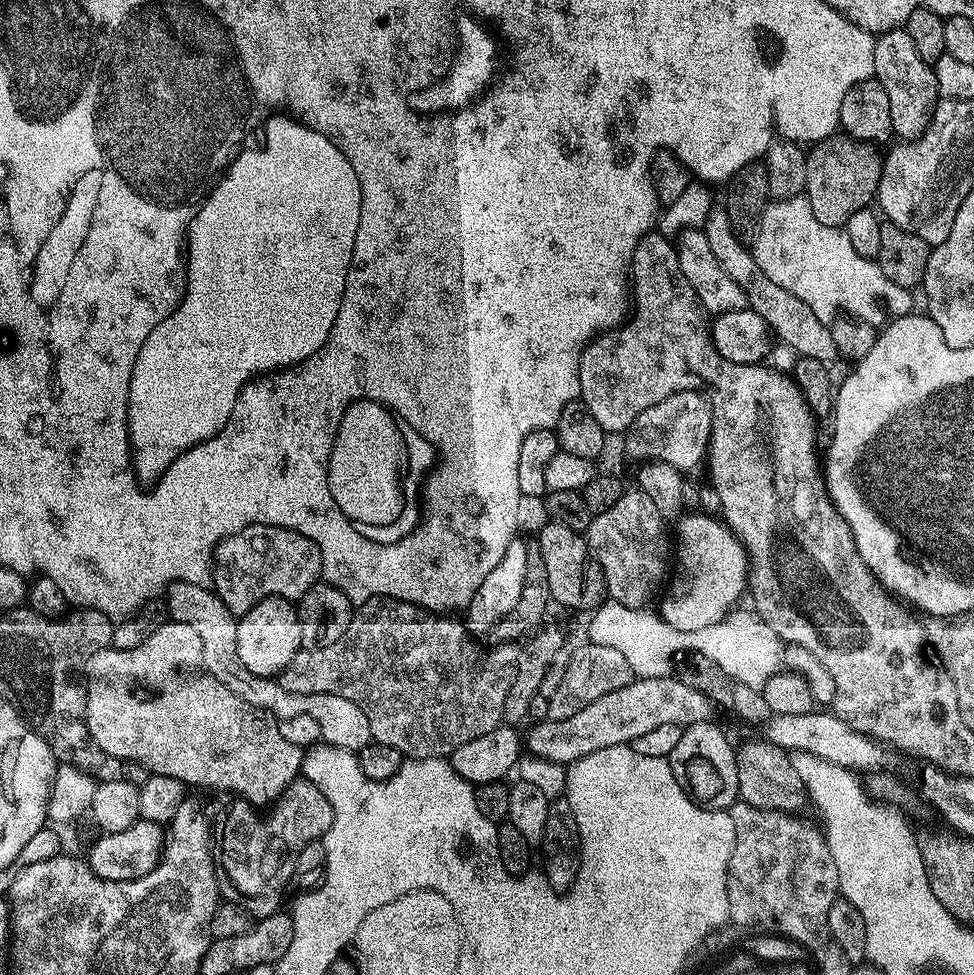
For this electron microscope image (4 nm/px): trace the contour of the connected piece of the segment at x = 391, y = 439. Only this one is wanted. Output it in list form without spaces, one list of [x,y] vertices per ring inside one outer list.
[[[355,403],[340,430],[340,440],[336,444],[336,452],[332,460],[330,498],[322,512],[328,512],[333,508],[334,520],[336,520],[336,512],[344,512],[344,520],[350,520],[344,524],[368,524],[368,522],[392,520],[398,512],[398,488],[396,488],[398,460],[400,460],[400,440],[390,418],[372,404]]]

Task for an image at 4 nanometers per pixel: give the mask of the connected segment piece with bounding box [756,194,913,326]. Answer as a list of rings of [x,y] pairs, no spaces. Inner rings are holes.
[[[807,195],[772,202],[772,212],[767,213],[768,216],[763,213],[760,219],[764,236],[756,237],[776,244],[776,228],[780,228],[780,276],[776,276],[776,284],[782,286],[782,290],[790,290],[794,298],[802,298],[822,323],[831,325],[840,313],[883,326],[913,311],[913,293],[894,286],[894,282],[882,274],[876,260],[860,256],[858,250],[850,246],[850,238],[843,230],[822,226],[822,222],[814,218]]]

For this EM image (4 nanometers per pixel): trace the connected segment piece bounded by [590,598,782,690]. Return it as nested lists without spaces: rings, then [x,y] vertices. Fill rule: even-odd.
[[[611,598],[605,599],[599,608],[591,613],[593,644],[610,643],[614,650],[622,650],[626,654],[626,662],[630,662],[633,677],[645,680],[646,678],[662,678],[673,675],[672,663],[679,652],[695,654],[697,657],[718,662],[729,681],[759,688],[761,690],[770,682],[775,672],[782,668],[782,641],[774,630],[755,611],[736,612],[732,610],[723,620],[718,620],[700,630],[676,630],[666,622],[659,611],[651,607],[631,608],[622,606],[622,602]]]

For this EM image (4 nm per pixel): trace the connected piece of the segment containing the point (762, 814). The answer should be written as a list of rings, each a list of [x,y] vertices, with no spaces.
[[[737,802],[731,809],[735,813],[736,839],[735,855],[732,858],[731,874],[731,902],[732,916],[735,917],[737,929],[757,928],[760,932],[769,932],[772,936],[785,936],[788,940],[793,940],[796,944],[816,944],[819,945],[825,939],[828,931],[828,919],[830,918],[830,906],[840,896],[840,883],[838,882],[838,869],[834,867],[834,858],[830,858],[830,846],[828,839],[824,836],[819,827],[816,828],[808,820],[803,820],[803,815],[790,812],[775,812],[765,808],[755,808],[743,802]]]

